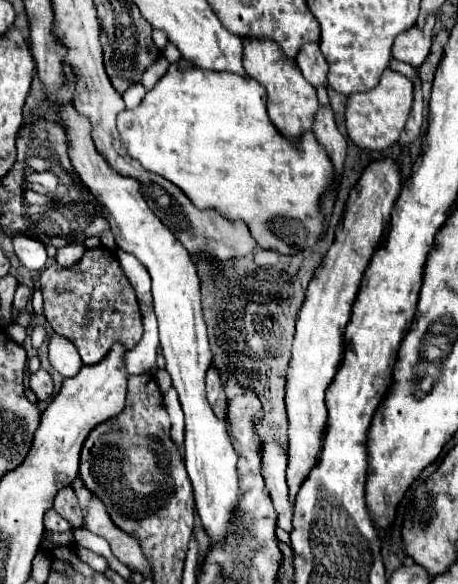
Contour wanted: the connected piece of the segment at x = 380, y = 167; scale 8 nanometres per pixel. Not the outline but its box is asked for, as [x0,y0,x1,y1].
[286,160,400,500]

